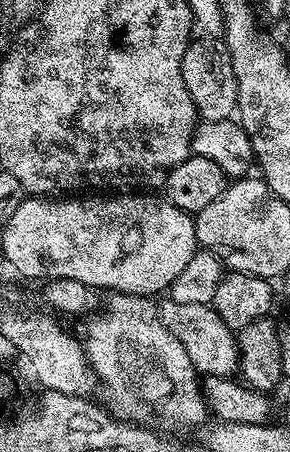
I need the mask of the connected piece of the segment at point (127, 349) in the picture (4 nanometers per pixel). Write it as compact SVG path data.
M113 293L110 298L106 313L88 318L90 321L85 325L85 337L83 336L85 358L89 360L89 368L100 388L109 392L108 404L125 419L132 418L129 417L132 413L138 413L141 417L154 413L175 425L204 426L207 408L197 368L191 363L191 355L183 351L183 343L179 343L179 339L175 339L175 335L171 335L171 331L163 327L157 305L150 298L136 297L130 293Z

